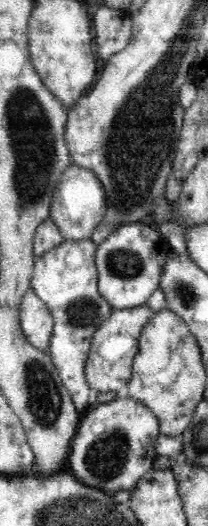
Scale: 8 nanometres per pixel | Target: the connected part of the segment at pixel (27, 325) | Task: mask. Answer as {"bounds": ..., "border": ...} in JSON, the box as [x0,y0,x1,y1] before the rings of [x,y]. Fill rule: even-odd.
{"bounds":[20,287,54,354],"border":[[[31,287],[22,298],[20,324],[26,340],[33,347],[48,354],[54,327],[53,315]]]}

